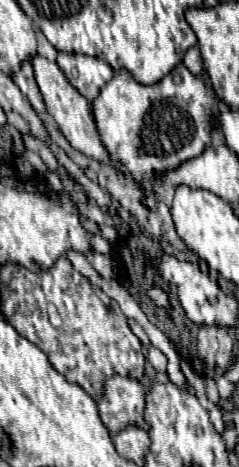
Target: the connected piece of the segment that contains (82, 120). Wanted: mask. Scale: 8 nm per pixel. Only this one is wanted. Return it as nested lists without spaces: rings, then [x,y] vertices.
[[[35,54],[31,64],[33,64],[33,72],[35,72],[35,82],[39,86],[43,102],[47,106],[47,112],[53,116],[59,130],[67,138],[67,142],[75,150],[79,150],[79,152],[83,152],[83,154],[87,154],[103,164],[115,166],[115,162],[111,162],[111,158],[107,158],[107,152],[103,150],[103,144],[99,142],[99,134],[95,134],[95,122],[91,122],[91,104],[67,82],[63,70],[55,62],[49,62],[47,58]]]

